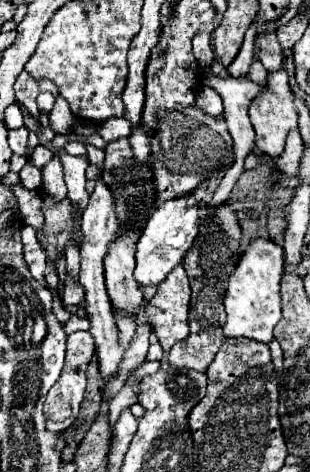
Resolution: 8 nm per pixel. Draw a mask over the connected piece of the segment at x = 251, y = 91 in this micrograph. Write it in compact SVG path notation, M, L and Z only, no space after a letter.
M208 68L204 70L204 76L202 76L202 84L210 86L212 90L216 90L224 102L224 120L226 120L226 126L228 126L228 132L232 136L232 142L234 142L234 166L226 172L226 178L222 180L220 188L216 190L209 207L217 207L226 202L232 191L232 186L236 184L238 176L244 172L244 160L246 156L250 154L250 148L254 146L254 128L250 124L250 118L248 118L248 106L252 102L252 98L256 98L256 94L260 94L262 86L260 84L254 84L252 80L248 78L218 78L214 76Z

